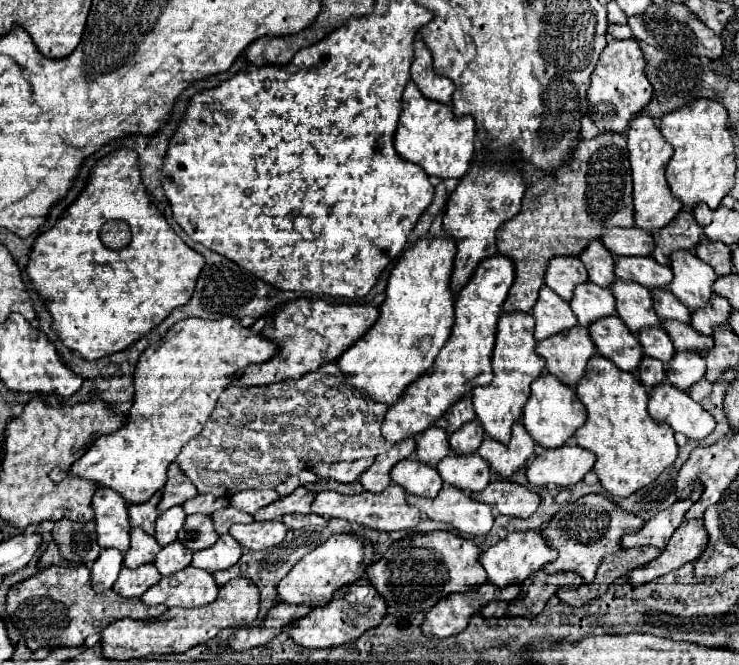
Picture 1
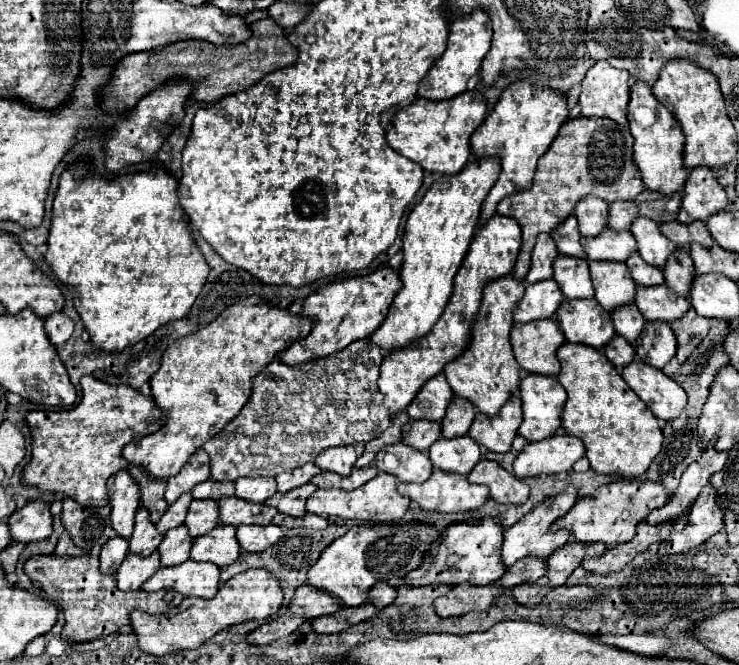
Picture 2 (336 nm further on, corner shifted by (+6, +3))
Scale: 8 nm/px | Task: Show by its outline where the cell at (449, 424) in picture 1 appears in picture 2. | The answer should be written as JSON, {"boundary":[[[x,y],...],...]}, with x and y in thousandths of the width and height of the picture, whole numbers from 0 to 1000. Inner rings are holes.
{"boundary":[[[591,562],[564,589],[564,595],[551,614],[551,623],[556,629],[583,629],[597,635],[610,602],[613,602],[613,586],[602,571],[602,562]]]}

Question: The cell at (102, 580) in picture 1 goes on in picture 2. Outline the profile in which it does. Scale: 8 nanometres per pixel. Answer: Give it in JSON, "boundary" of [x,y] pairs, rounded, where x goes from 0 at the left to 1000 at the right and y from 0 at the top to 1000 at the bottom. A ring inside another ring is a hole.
{"boundary":[[[150,809],[139,824],[137,824],[137,833],[134,833],[134,857],[145,866],[153,866],[158,860],[158,854],[164,851],[166,839],[172,836],[172,827],[175,827],[175,818],[169,809]]]}

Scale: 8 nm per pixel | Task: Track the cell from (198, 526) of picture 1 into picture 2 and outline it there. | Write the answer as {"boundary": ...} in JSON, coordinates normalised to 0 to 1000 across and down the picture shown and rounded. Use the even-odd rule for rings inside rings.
{"boundary":[[[261,752],[250,779],[250,791],[261,809],[286,800],[296,788],[296,767],[291,752]]]}

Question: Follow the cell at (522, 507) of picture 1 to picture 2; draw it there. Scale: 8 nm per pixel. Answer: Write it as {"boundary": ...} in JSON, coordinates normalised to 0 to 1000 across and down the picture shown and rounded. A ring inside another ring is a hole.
{"boundary":[[[651,692],[632,719],[640,728],[662,731],[662,749],[675,758],[710,758],[716,749],[716,731],[664,692]]]}

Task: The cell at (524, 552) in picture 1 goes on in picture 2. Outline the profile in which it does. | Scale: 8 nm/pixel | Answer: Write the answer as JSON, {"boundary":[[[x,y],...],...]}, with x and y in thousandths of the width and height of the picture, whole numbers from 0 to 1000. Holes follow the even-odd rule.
{"boundary":[[[770,731],[767,737],[762,737],[762,740],[740,749],[740,752],[735,752],[721,770],[716,770],[716,773],[708,776],[700,788],[694,788],[691,794],[686,794],[686,797],[681,800],[681,806],[683,806],[683,812],[681,812],[681,830],[678,830],[681,848],[689,854],[689,851],[694,851],[702,839],[710,839],[710,836],[721,836],[721,839],[727,839],[727,842],[740,842],[743,833],[748,833],[754,824],[765,821],[767,812],[770,812],[770,803],[767,803],[765,797],[762,797],[762,800],[743,800],[743,791],[746,791],[754,779],[759,779],[762,773],[767,773],[767,770],[775,764],[778,752],[781,752],[781,737]]]}

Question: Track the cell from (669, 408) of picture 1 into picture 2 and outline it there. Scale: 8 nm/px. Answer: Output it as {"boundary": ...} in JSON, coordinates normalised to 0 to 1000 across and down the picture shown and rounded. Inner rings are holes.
{"boundary":[[[865,541],[843,553],[843,568],[894,632],[913,632],[930,611],[930,592],[913,571]]]}

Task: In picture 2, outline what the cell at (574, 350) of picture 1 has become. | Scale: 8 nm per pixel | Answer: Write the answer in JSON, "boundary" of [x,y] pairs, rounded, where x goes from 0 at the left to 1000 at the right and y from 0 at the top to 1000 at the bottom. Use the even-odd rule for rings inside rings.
{"boundary":[[[746,478],[716,487],[697,487],[691,496],[691,520],[702,550],[724,562],[756,562],[754,523],[762,514],[762,499]]]}

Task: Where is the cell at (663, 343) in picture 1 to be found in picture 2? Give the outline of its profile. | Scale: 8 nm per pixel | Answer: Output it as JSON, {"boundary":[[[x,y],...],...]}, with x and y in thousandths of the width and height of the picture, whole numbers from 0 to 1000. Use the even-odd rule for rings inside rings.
{"boundary":[[[859,457],[840,460],[832,469],[827,469],[827,481],[829,481],[835,502],[843,505],[848,514],[859,514],[865,508],[865,502],[870,502],[873,487],[876,487]]]}

